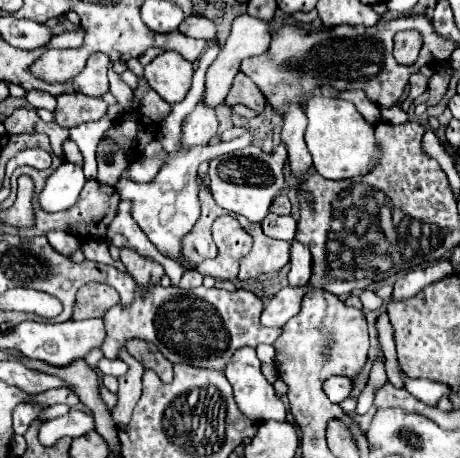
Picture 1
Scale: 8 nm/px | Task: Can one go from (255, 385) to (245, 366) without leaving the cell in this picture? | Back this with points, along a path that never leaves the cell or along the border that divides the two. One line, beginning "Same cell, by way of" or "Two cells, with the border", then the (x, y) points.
Same cell, by way of (252, 376)

